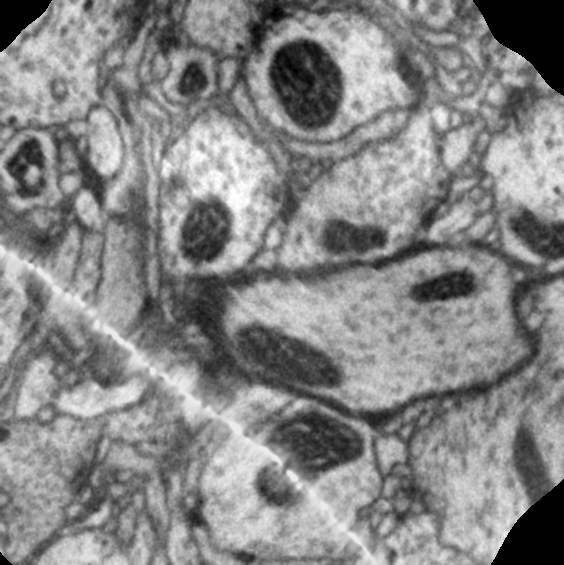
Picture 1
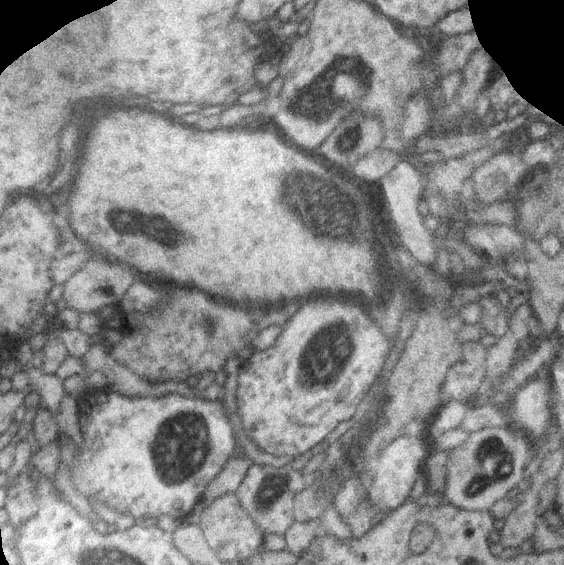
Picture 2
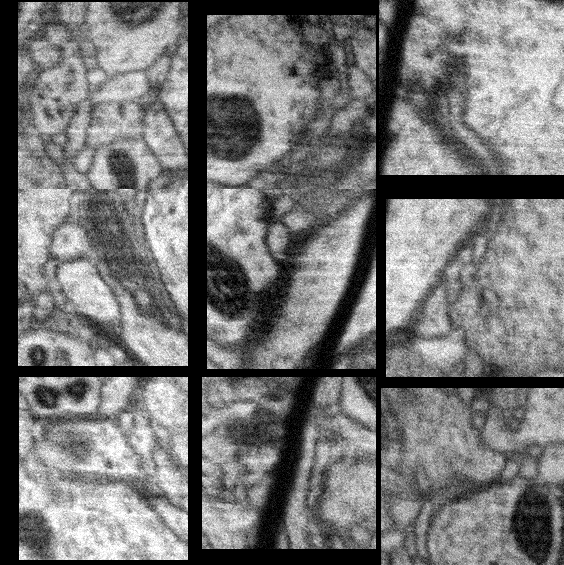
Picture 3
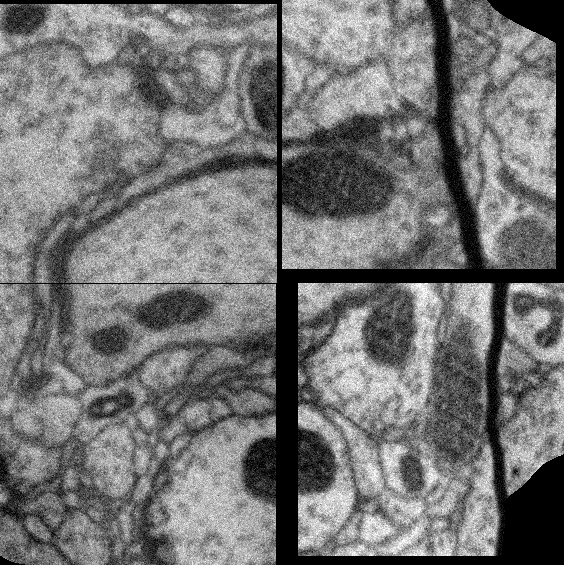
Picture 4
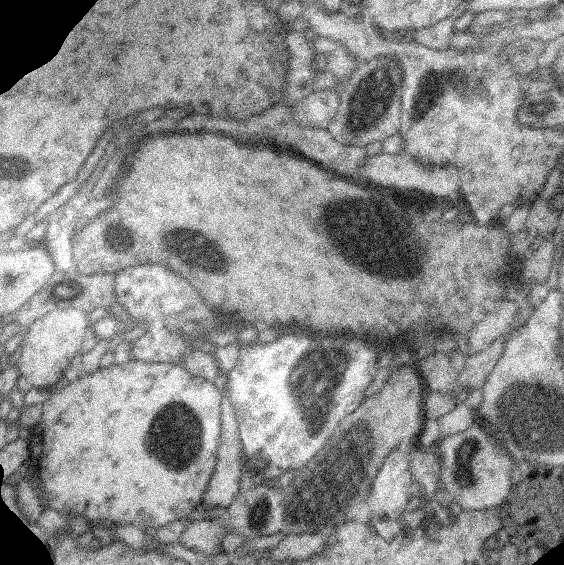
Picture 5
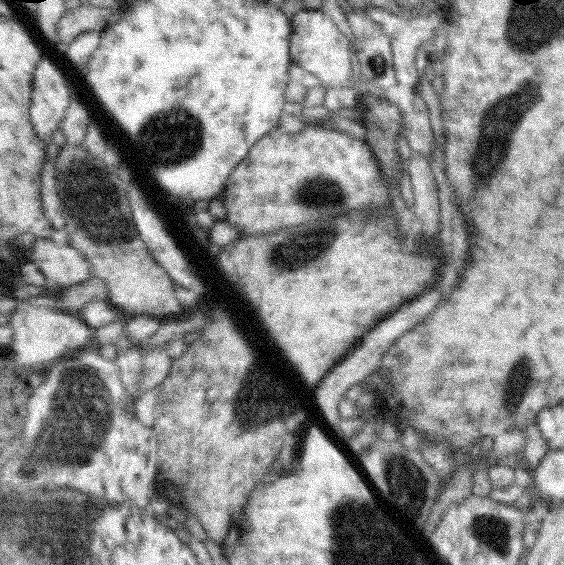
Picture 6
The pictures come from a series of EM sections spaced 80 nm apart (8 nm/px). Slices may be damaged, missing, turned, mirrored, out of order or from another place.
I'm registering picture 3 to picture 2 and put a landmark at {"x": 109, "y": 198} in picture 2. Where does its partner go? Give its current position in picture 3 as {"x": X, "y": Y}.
{"x": 410, "y": 145}

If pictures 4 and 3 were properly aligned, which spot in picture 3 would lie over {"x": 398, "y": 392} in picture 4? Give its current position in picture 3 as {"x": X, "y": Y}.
{"x": 166, "y": 214}

